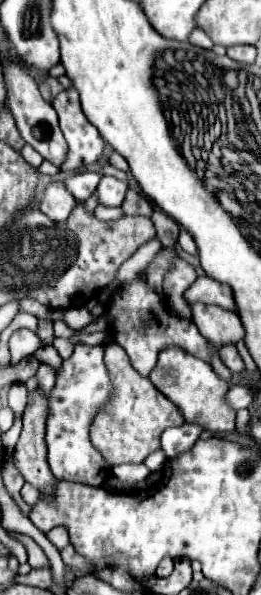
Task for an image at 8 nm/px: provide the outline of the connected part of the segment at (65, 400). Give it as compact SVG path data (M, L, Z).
M78 345L70 359L62 363L62 373L56 375L56 387L50 397L50 417L46 421L46 445L48 445L48 463L56 479L86 483L86 485L104 485L110 477L108 463L92 447L88 429L98 413L100 405L108 399L110 379L102 361L104 347Z

